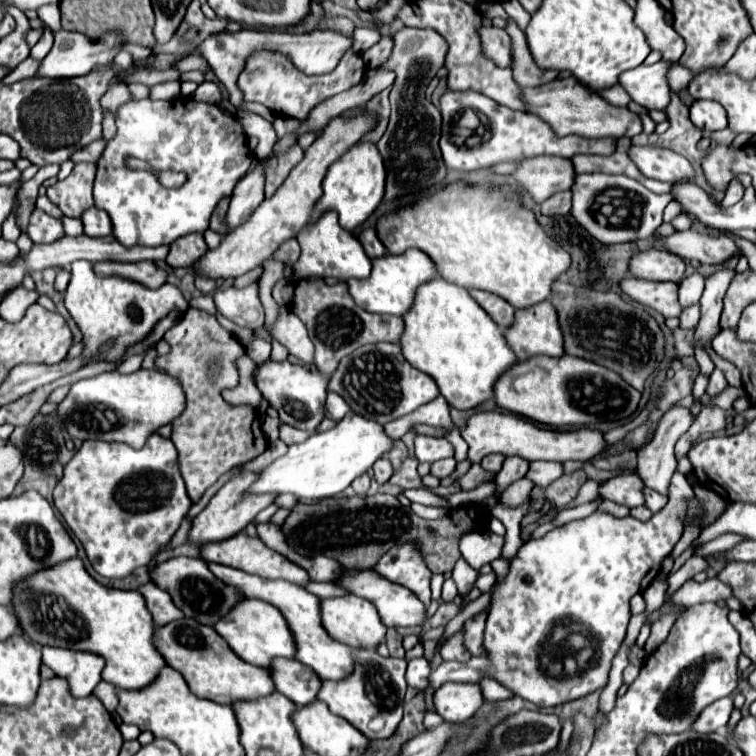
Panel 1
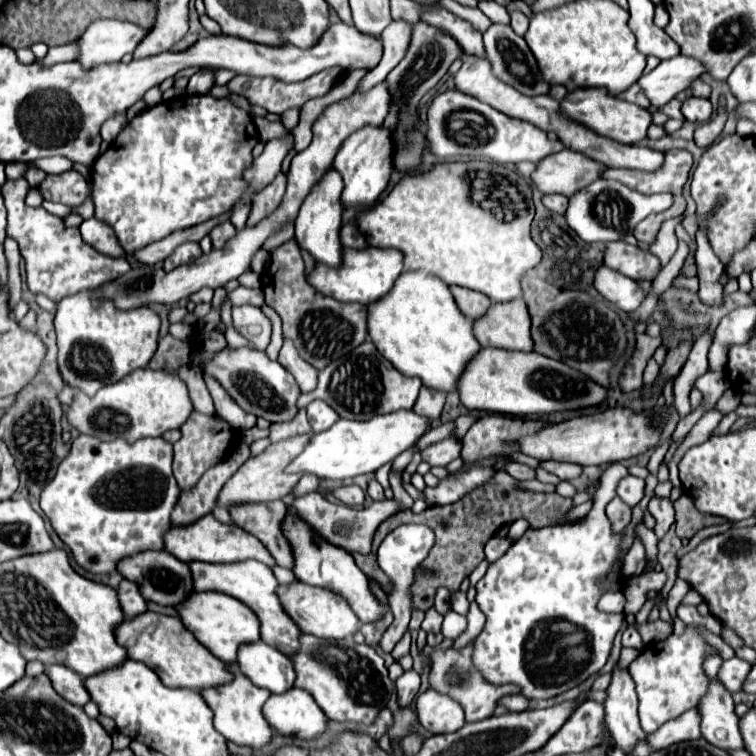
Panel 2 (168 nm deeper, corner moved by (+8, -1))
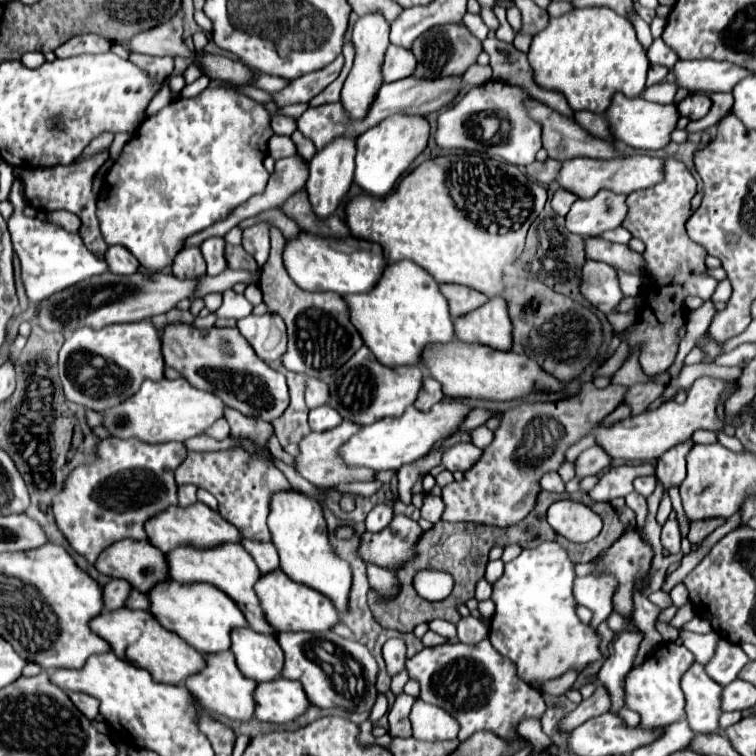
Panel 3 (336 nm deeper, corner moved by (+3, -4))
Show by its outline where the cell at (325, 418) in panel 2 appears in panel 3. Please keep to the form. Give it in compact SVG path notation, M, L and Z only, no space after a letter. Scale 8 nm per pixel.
M321 405L317 409L309 411L309 427L311 431L329 431L337 427L343 421L343 417L333 411L329 405Z

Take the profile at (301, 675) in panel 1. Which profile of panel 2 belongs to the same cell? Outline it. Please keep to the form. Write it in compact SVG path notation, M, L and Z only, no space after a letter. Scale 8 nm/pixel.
M254 642L240 646L238 666L244 676L248 676L256 686L270 690L272 694L284 694L294 688L296 670L292 660L264 642Z

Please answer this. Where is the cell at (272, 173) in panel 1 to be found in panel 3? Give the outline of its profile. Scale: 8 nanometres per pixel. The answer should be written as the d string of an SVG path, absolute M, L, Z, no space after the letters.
M257 223L243 231L243 249L259 263L259 267L269 257L269 225Z

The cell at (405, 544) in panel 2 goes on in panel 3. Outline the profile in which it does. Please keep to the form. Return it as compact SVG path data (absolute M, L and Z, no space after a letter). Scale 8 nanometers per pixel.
M391 639L383 645L383 659L387 663L389 677L395 677L405 667L405 643L401 639Z

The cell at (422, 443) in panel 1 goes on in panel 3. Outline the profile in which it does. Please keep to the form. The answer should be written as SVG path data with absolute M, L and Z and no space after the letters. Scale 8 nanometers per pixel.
M459 443L455 447L451 447L445 455L443 455L443 465L449 471L469 471L473 467L473 463L477 463L477 457L481 457L481 449L475 447L473 443Z

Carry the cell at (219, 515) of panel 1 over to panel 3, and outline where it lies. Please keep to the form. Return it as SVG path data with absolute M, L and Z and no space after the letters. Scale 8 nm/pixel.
M343 421L341 425L337 425L335 429L323 431L323 433L309 433L301 443L301 453L297 457L297 471L301 473L301 477L305 477L309 483L317 485L317 487L335 487L341 483L355 483L355 481L375 481L375 475L371 469L349 469L349 465L345 465L345 461L341 461L341 457L337 457L341 445L345 445L345 441L349 441L349 437L353 433L357 433L357 429L361 429L359 425L353 425L353 421Z

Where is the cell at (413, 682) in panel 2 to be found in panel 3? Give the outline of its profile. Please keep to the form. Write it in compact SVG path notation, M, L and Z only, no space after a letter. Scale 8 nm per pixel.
M405 693L395 699L395 705L389 711L389 735L393 739L395 737L409 737L411 735L409 711L411 711L413 703L415 703L415 699L405 695Z

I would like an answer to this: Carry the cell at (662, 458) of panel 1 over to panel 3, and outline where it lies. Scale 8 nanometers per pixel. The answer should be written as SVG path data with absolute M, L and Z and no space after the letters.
M669 519L669 521L663 525L660 538L662 546L670 554L677 554L681 551L681 533L675 519Z

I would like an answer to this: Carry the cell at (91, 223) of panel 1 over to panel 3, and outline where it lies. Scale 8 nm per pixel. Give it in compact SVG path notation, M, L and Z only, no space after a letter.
M121 245L109 247L109 251L105 253L105 261L109 265L109 271L117 275L129 275L139 271L139 261L133 255L129 255L129 251Z

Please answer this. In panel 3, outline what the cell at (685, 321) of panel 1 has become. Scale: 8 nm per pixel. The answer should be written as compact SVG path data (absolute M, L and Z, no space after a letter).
M581 383L579 393L571 395L561 401L553 403L521 403L511 411L501 415L501 427L495 431L493 443L483 451L483 457L465 473L463 481L453 481L451 485L443 487L443 503L445 511L441 515L443 521L449 523L477 523L477 525L491 525L491 527L511 527L517 521L523 521L527 513L535 509L537 493L541 493L539 481L545 473L557 471L565 463L565 451L577 443L581 437L599 425L623 399L625 387L609 385L605 389L597 389L593 383Z

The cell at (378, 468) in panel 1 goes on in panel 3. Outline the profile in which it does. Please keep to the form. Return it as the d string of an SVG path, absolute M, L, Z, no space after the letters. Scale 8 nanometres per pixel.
M375 505L373 509L371 509L371 513L367 515L367 519L365 519L365 527L367 527L367 531L381 531L383 527L387 527L389 525L389 521L393 519L393 509L391 507L387 507L387 505Z

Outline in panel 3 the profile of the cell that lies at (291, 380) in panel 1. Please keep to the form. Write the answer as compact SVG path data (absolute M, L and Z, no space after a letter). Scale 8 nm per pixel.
M169 323L159 333L161 351L165 363L181 373L193 387L215 393L225 401L227 407L241 411L243 415L257 417L263 421L275 421L289 405L289 391L285 375L273 371L261 361L239 329L209 327L197 329L187 323Z

